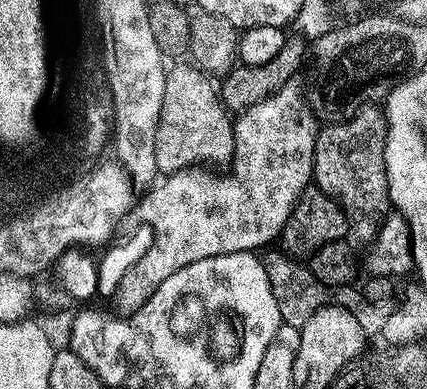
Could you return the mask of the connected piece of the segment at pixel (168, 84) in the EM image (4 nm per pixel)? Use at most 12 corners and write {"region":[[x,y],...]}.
{"region":[[193,63],[166,70],[153,168],[233,154],[234,121]]}

